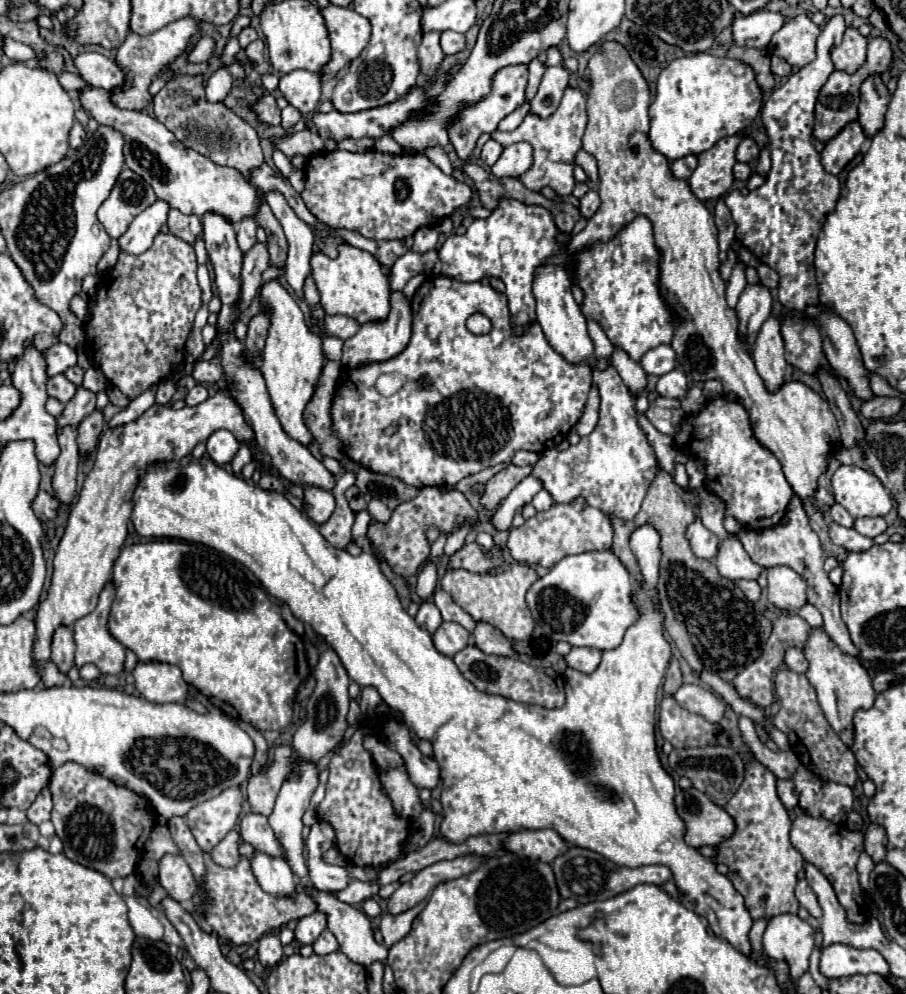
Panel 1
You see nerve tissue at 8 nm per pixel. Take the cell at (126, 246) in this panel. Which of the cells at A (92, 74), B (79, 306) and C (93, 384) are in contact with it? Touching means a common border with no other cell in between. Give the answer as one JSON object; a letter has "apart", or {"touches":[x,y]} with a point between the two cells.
{"A":"apart","B":"apart","C":"apart"}

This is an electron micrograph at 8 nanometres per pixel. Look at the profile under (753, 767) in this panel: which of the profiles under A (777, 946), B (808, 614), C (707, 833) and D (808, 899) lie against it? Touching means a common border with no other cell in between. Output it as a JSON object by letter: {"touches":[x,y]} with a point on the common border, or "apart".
{"A":{"touches":[783,913]},"B":"apart","C":{"touches":[735,826]},"D":{"touches":[795,894]}}

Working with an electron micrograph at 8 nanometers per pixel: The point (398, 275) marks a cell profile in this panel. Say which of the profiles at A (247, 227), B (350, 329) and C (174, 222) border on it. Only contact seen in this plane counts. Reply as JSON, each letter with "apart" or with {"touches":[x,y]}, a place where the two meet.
{"A":"apart","B":"apart","C":"apart"}

